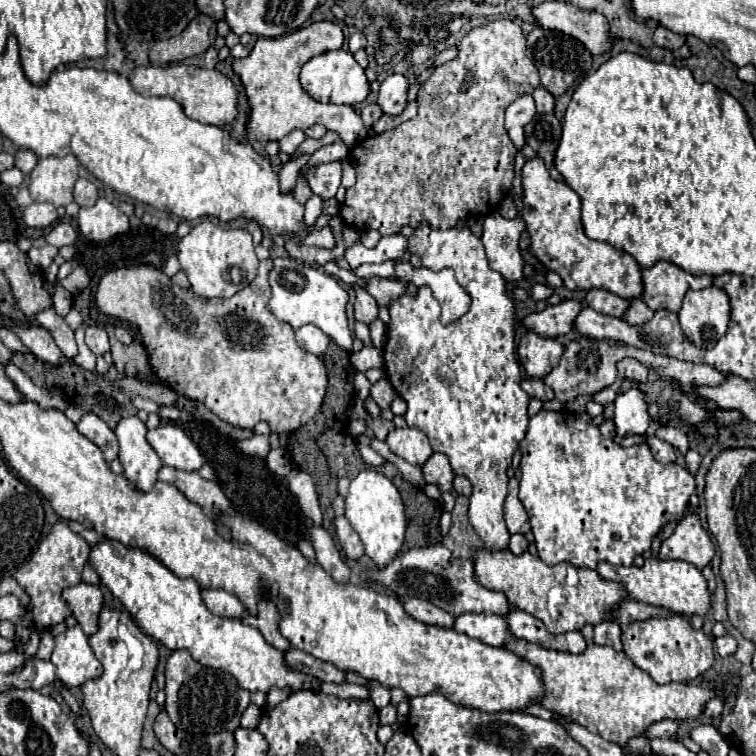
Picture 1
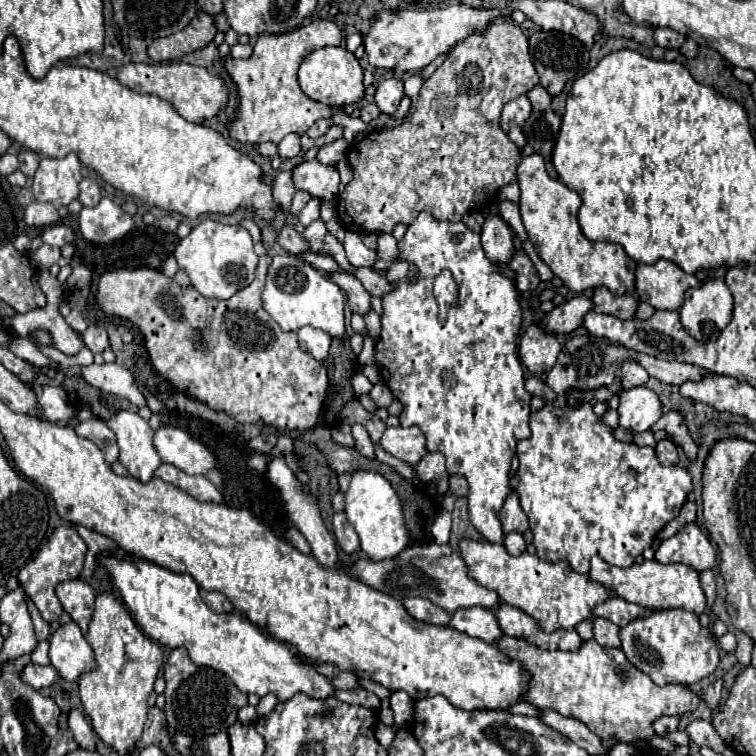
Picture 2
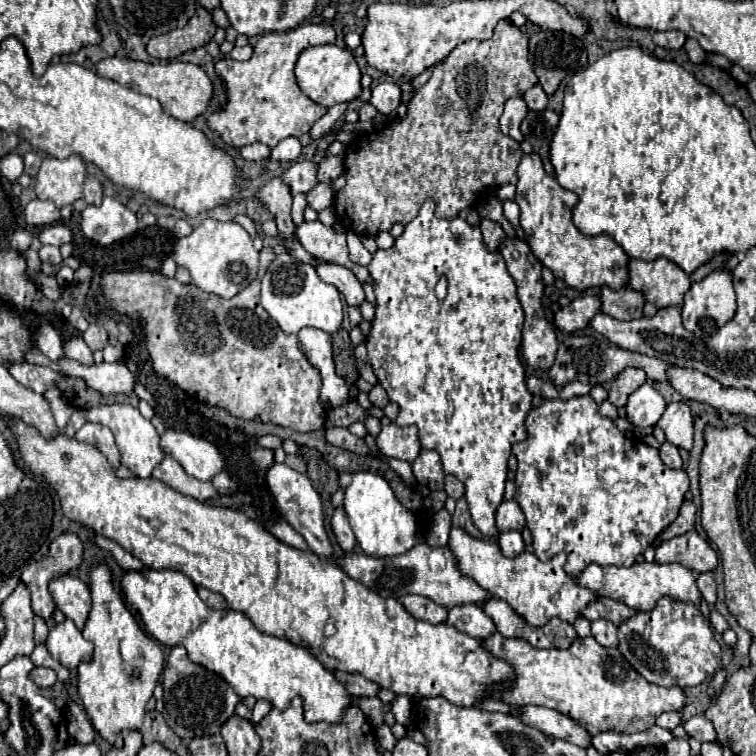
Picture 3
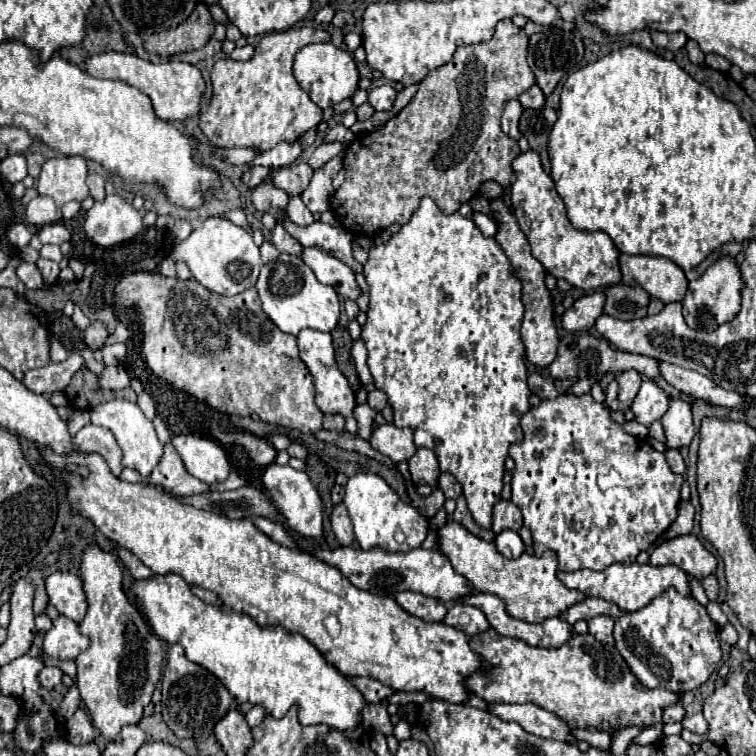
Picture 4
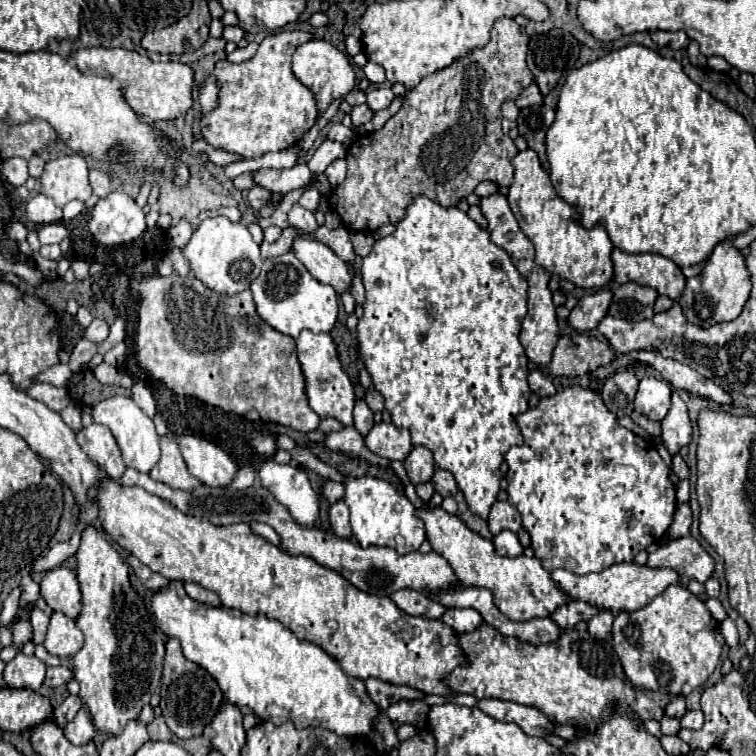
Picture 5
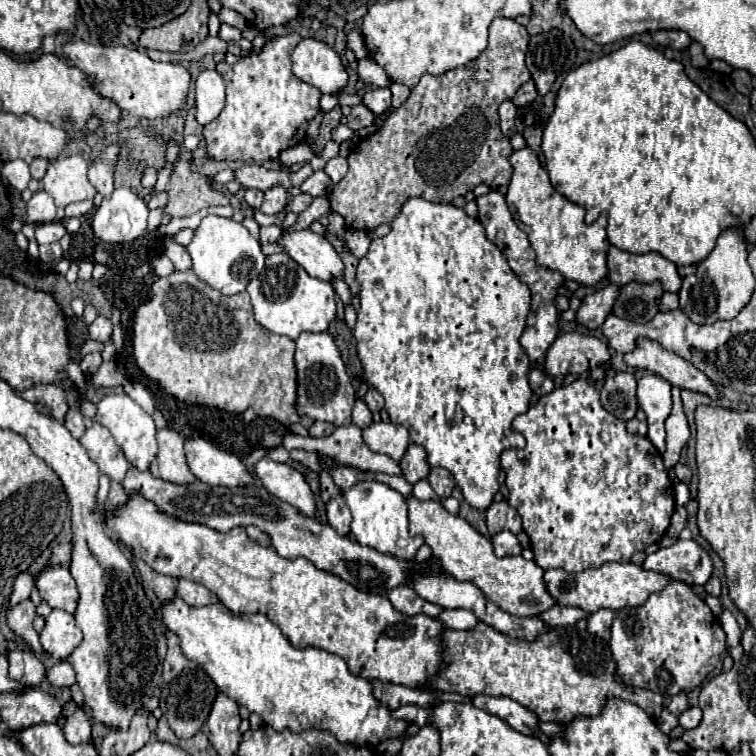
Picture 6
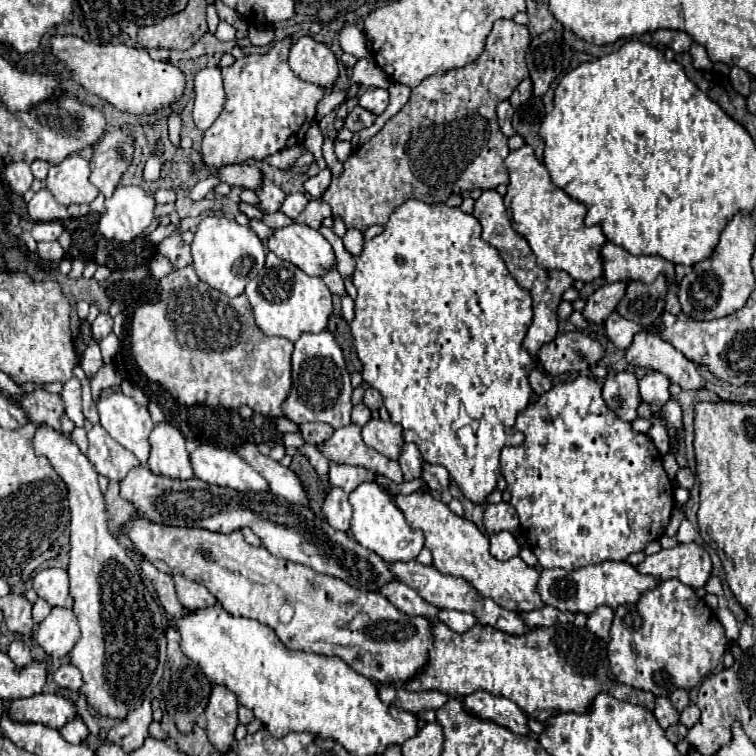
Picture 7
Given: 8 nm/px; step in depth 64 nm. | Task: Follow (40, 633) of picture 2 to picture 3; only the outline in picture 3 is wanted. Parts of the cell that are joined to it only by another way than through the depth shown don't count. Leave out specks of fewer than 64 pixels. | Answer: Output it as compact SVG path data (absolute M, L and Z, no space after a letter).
M34 615L34 626L34 640L36 645L45 643L49 634L49 628L46 625L45 620L37 615Z

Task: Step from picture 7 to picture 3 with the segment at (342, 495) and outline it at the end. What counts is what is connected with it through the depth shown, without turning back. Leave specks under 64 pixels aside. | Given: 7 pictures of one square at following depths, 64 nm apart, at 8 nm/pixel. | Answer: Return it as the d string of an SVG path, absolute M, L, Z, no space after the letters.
M336 508L334 516L332 516L332 530L336 534L338 544L342 546L344 552L352 552L356 546L356 536L348 524L348 516L344 512L344 508Z

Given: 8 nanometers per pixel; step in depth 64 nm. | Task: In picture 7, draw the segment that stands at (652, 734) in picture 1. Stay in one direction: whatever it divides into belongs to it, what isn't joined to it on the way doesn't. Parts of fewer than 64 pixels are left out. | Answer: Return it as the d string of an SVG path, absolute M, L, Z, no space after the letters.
M676 690L676 692L672 692L670 702L672 702L672 706L674 706L678 712L682 712L682 710L684 710L684 708L690 704L688 692L686 692L686 690Z

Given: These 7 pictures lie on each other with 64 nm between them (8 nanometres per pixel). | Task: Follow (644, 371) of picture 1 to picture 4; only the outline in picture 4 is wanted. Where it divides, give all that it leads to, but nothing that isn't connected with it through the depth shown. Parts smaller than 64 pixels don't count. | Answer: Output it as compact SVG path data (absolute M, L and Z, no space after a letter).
M626 370L626 372L620 372L612 382L610 386L606 388L606 406L612 406L616 410L626 410L638 388L640 388L640 382L642 382L642 374L636 372L636 370Z

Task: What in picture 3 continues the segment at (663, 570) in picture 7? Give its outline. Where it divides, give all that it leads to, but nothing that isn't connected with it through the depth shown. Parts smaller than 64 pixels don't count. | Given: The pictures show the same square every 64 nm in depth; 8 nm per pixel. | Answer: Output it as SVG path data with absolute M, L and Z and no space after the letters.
M688 530L682 536L662 542L656 548L656 562L658 564L678 562L682 566L688 566L696 574L702 574L716 568L718 556L708 544L708 540L700 538L696 530Z

